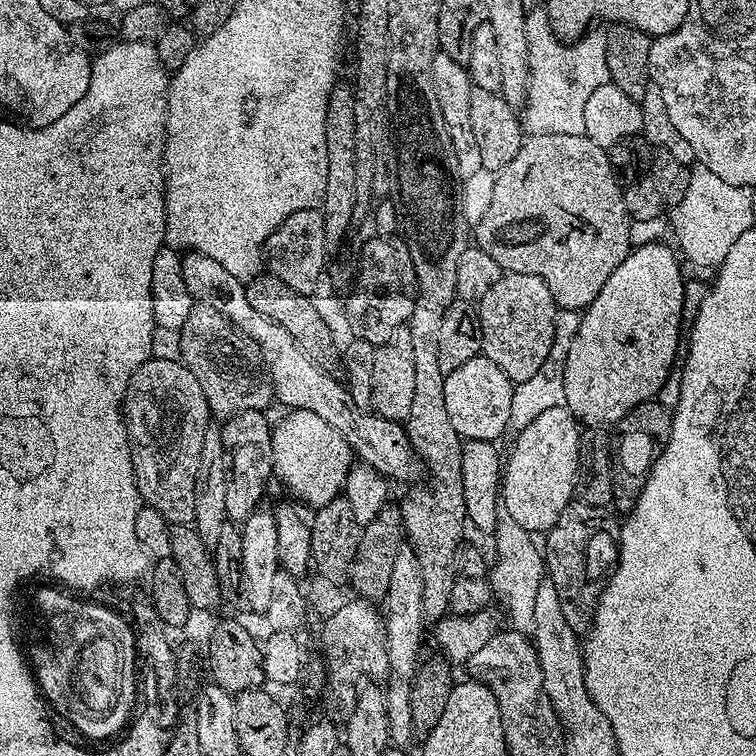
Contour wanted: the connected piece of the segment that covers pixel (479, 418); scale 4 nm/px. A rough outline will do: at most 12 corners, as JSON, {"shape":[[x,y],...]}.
{"shape":[[490,358],[444,377],[461,441],[509,431],[513,383]]}

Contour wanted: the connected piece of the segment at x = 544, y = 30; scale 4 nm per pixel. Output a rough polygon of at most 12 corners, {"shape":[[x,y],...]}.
{"shape":[[525,15],[532,134],[584,134],[609,83],[606,31],[565,42]]}

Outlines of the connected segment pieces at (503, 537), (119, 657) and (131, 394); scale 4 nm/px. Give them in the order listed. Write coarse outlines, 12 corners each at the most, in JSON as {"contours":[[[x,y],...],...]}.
{"contours":[[[518,522],[494,533],[492,591],[511,627],[534,622],[546,578],[541,545]],[[36,592],[45,700],[103,740],[138,700],[137,633],[104,604]],[[179,359],[124,391],[141,501],[192,524],[206,394]]]}

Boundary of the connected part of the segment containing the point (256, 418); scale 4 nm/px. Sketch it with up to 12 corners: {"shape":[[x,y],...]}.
{"shape":[[242,411],[221,427],[226,512],[241,524],[272,469],[271,421]]}

